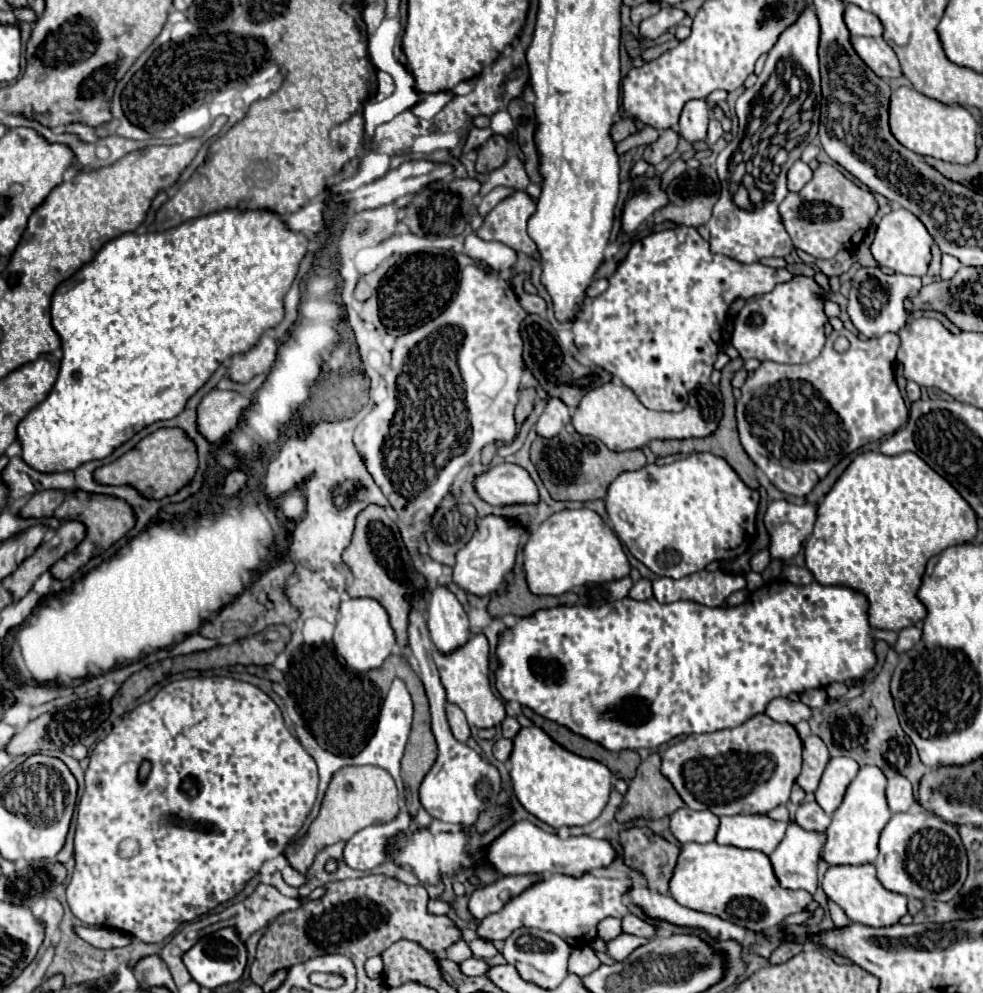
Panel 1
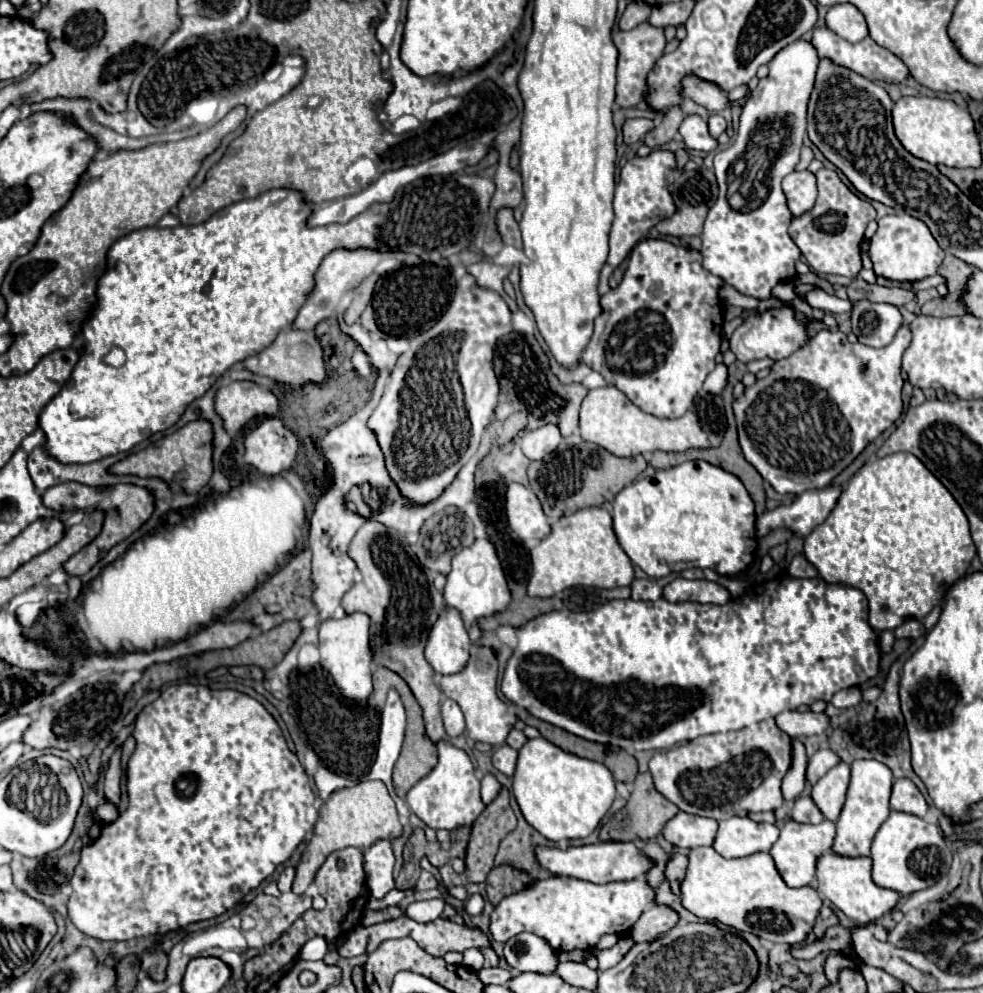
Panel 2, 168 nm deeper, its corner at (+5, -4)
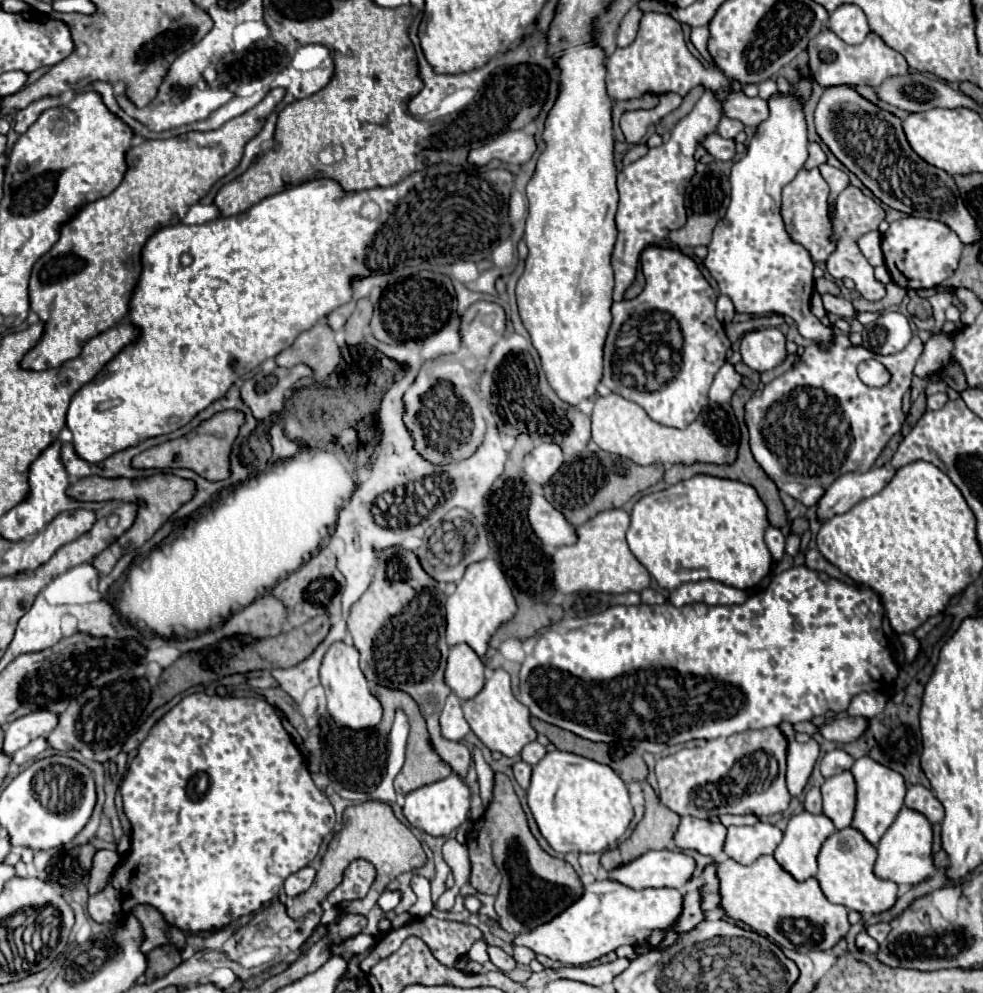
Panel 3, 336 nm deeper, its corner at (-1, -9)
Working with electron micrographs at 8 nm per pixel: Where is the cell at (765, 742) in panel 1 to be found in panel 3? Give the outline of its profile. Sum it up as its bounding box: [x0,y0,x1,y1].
[655,727,791,821]

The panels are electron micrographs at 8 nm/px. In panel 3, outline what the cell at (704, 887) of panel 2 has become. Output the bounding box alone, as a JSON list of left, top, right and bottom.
[715,855,849,951]

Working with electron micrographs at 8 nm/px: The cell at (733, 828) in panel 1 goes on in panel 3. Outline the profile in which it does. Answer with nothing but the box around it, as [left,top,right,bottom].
[725,823,783,865]

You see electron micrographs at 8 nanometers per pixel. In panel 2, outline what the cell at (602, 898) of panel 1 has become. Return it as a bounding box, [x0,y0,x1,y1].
[491,876,655,952]

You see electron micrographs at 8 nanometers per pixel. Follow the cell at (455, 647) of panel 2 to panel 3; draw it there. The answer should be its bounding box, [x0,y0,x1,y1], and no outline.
[445,645,485,699]

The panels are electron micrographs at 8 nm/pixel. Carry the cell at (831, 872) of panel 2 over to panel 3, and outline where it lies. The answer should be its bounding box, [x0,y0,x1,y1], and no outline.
[817,829,897,915]

